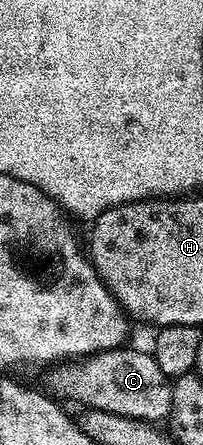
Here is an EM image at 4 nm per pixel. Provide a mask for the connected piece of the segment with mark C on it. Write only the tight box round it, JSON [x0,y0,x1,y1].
[49,345,171,423]

